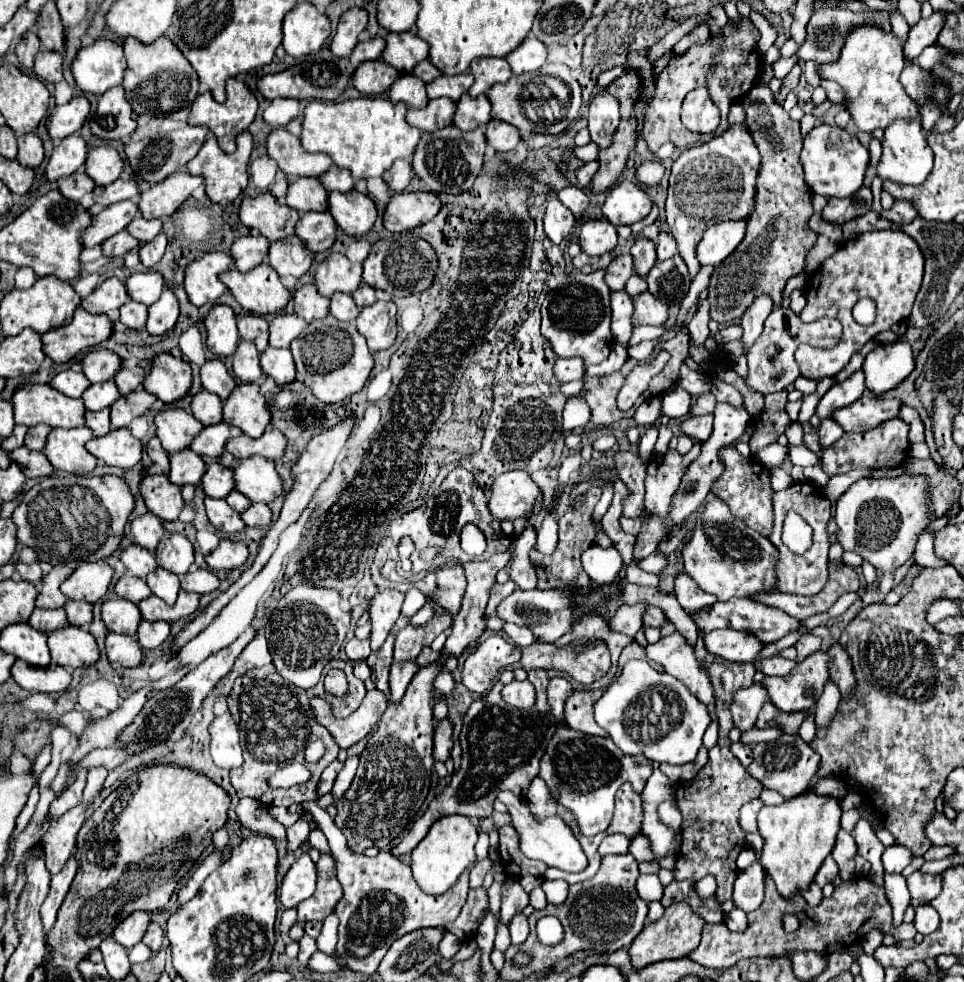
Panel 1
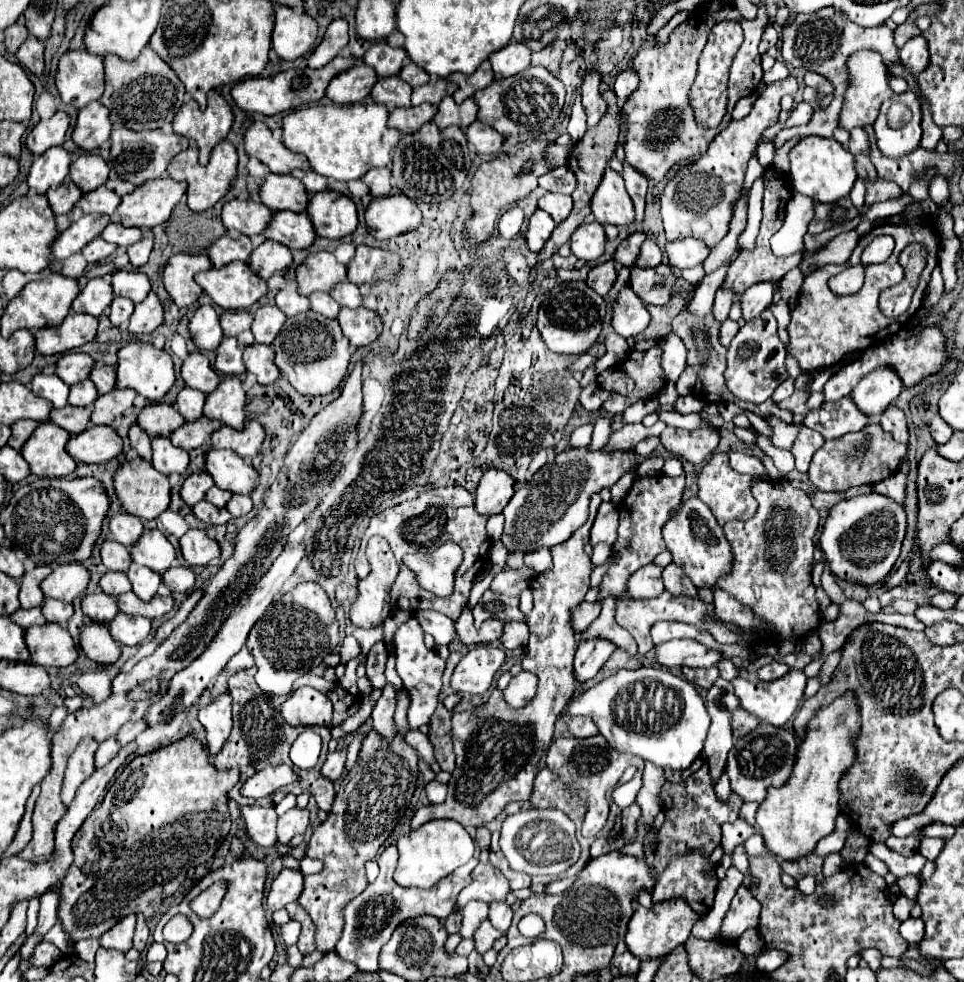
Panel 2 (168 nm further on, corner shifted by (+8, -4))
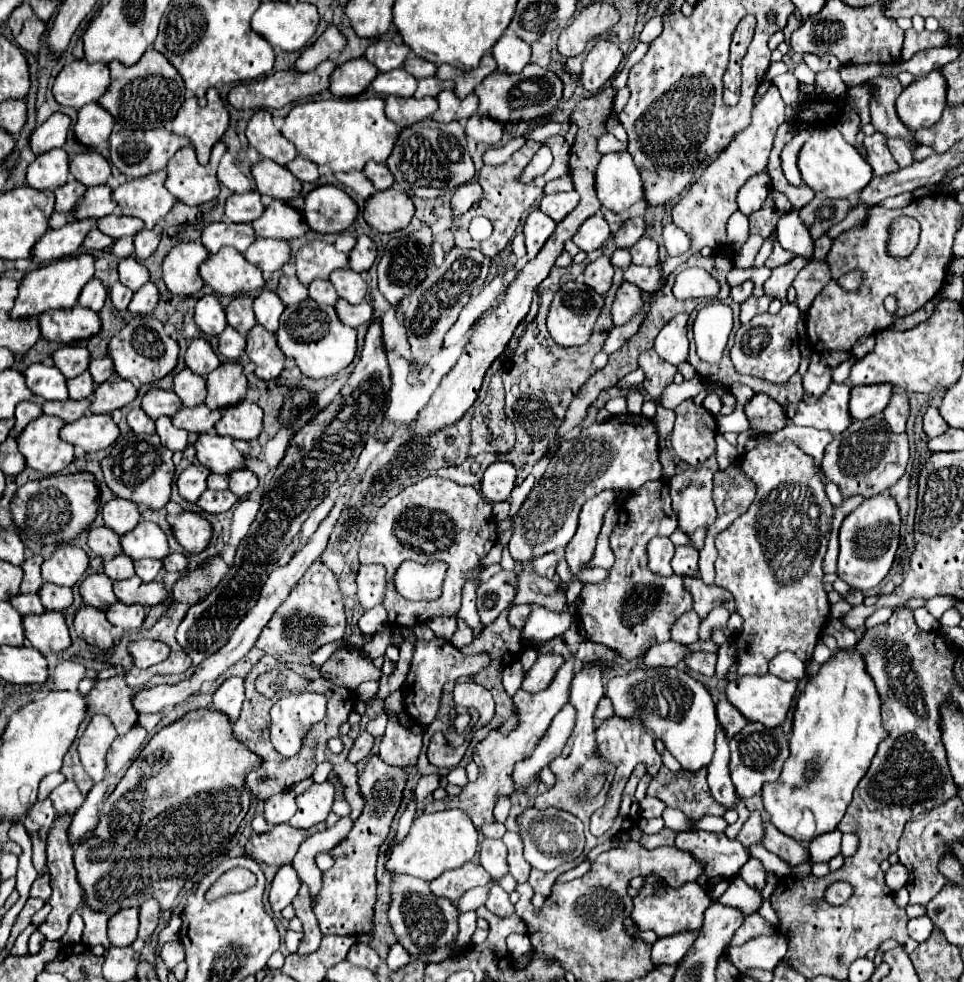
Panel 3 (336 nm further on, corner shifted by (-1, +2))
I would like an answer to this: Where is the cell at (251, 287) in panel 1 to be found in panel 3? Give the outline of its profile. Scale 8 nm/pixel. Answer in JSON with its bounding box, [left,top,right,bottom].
[199,247,265,297]

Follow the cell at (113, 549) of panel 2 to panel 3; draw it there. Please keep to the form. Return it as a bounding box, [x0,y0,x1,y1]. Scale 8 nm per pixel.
[87,527,119,559]

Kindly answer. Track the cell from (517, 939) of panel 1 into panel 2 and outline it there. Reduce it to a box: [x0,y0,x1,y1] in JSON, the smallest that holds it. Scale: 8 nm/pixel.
[488,903,512,933]

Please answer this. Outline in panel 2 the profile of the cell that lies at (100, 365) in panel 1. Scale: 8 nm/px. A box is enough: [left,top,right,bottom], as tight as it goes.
[56,353,94,385]

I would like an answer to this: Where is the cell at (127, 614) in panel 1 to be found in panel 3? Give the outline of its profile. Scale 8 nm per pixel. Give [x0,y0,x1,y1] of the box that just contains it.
[79,573,117,611]

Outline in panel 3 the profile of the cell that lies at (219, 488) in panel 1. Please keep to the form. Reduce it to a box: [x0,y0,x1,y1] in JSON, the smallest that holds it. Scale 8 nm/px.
[177,463,209,503]

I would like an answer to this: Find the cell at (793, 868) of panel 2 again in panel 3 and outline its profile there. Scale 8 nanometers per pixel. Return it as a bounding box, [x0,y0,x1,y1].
[761,819,809,867]

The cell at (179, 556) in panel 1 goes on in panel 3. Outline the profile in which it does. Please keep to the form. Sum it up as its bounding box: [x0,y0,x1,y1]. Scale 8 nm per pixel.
[121,521,169,559]

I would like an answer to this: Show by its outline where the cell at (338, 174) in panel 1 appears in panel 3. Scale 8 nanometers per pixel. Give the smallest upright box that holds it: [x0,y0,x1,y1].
[285,155,319,181]

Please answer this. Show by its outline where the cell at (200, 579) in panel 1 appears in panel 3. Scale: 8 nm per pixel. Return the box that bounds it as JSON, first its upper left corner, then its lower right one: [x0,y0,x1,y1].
[161,553,187,573]

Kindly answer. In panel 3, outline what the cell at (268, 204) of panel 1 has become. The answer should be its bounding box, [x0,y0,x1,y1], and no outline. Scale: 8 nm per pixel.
[225,191,263,223]

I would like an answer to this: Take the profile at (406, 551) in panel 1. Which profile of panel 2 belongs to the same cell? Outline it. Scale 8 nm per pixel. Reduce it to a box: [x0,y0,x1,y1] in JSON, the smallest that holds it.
[350,537,400,629]

